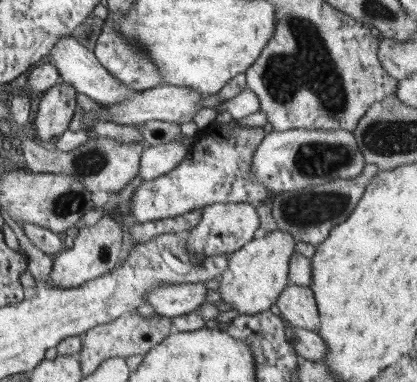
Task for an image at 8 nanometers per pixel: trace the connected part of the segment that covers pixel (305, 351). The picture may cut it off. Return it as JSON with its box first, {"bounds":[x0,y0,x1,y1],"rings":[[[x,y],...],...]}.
{"bounds":[286,326,328,362],"rings":[[[288,326],[286,327],[286,339],[292,341],[292,347],[300,357],[319,362],[326,360],[328,345],[317,332]]]}

